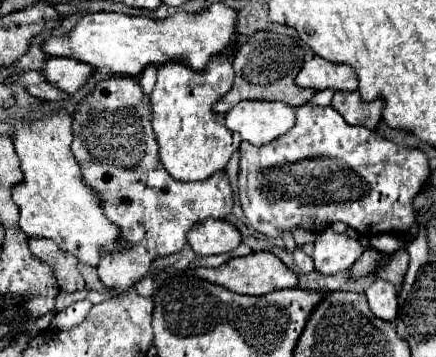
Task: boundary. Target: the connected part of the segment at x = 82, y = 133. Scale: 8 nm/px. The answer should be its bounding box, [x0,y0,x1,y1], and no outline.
[71,75,233,295]

